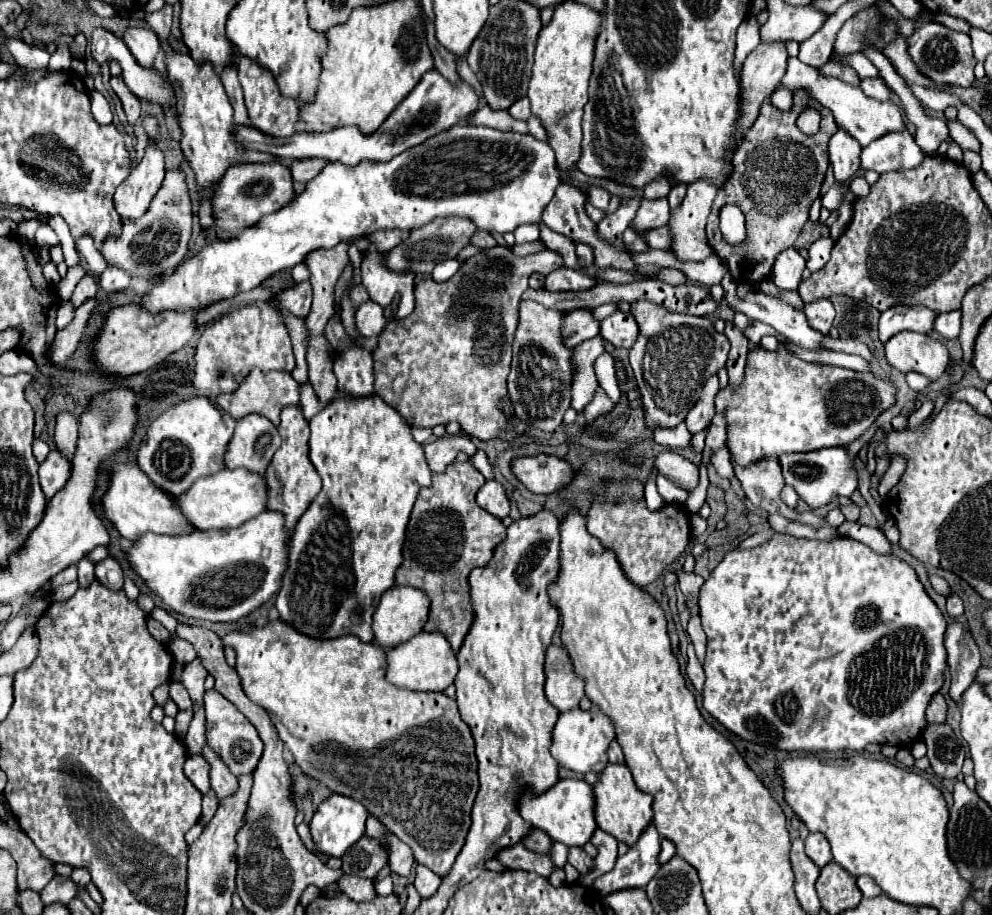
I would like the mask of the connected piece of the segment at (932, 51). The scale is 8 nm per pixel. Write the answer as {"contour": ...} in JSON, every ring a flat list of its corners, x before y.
{"contour":[[925,23,911,37,907,37,907,47,909,55,913,57,913,63,917,63,917,69,933,79,933,83,943,85,943,87,971,87,975,81,973,67,975,67,975,57,971,49,971,39,967,33,955,33,947,27,941,27,939,23]]}

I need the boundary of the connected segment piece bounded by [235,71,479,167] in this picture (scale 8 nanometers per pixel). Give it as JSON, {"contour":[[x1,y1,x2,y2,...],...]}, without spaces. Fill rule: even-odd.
{"contour":[[429,71,423,75,423,79,417,83,417,87,397,105,397,109,385,119,385,123,369,137,361,135,357,127,341,127,327,133,297,133,291,137,271,137,261,133,255,127,237,127,235,137,239,143,243,143,249,149,271,153,277,159,307,159,307,157,319,157,329,161,341,161,343,165,359,165,363,161,389,161,395,155,407,151,409,147,415,147,423,141,427,141,433,135,439,135,441,131,447,131,453,125,459,125,461,121,467,121,469,115,473,115,479,107,475,101,475,91,465,83,447,83,445,77,441,77,439,71]]}

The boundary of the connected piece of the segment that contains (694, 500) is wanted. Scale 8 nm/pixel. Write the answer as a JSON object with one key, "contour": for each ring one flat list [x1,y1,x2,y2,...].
{"contour":[[700,465,699,471,699,484,693,491,689,492,688,498,685,502,687,510,692,514,698,513,699,509,706,502,707,489,710,485,705,465]]}

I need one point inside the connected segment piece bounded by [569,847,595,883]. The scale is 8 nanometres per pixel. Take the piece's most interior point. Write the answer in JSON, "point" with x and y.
{"point":[578,858]}

